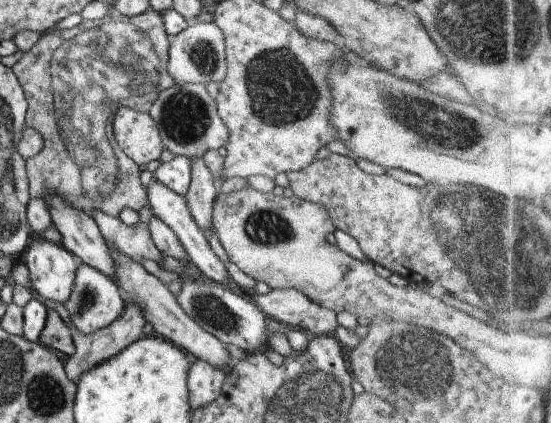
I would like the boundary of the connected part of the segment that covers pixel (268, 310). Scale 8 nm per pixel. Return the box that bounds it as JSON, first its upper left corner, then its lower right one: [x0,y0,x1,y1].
[244,289,339,336]

